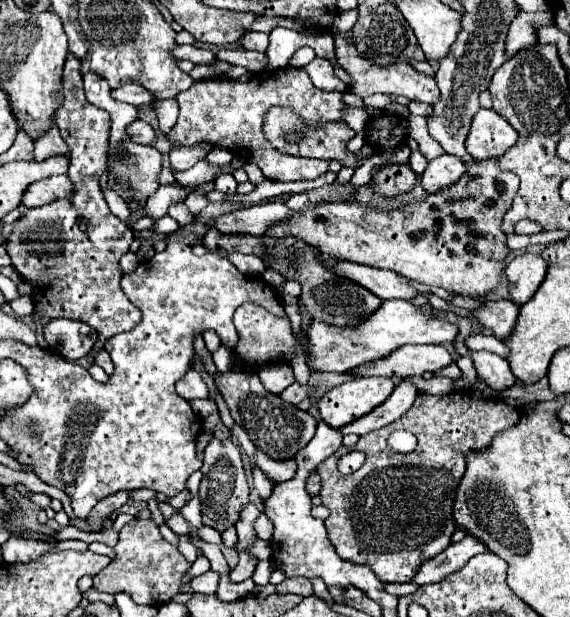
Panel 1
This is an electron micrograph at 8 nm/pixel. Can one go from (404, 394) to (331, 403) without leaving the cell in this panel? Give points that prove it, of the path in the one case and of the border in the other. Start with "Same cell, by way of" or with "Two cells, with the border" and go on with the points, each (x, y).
Two cells, with the border (340, 429), (360, 419), (363, 415), (368, 415), (375, 407), (379, 407), (381, 403), (384, 403), (391, 396), (396, 386)

